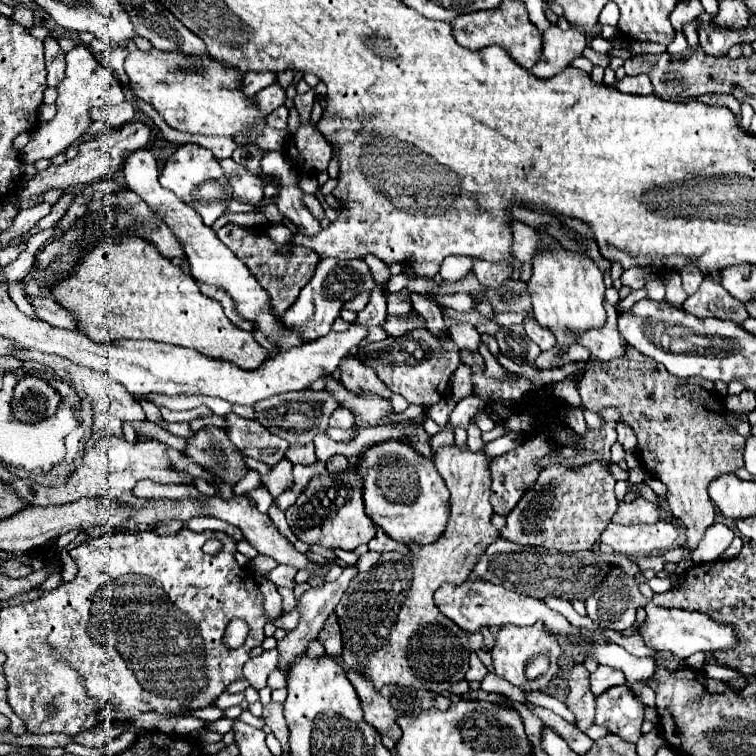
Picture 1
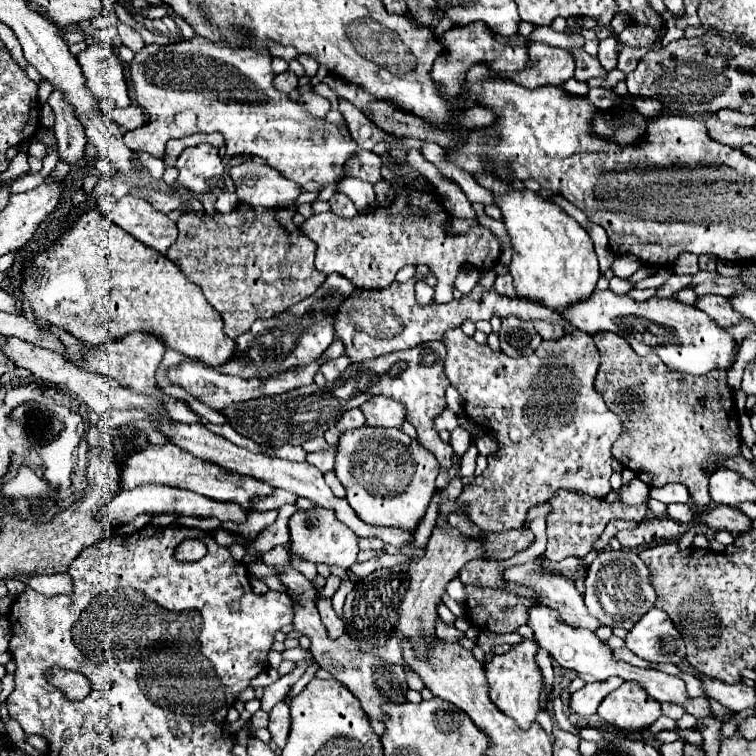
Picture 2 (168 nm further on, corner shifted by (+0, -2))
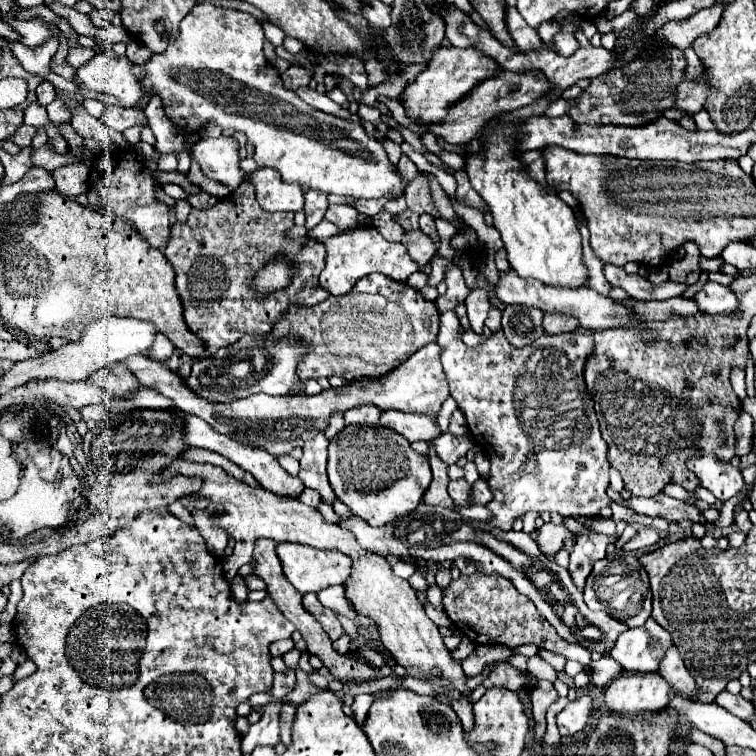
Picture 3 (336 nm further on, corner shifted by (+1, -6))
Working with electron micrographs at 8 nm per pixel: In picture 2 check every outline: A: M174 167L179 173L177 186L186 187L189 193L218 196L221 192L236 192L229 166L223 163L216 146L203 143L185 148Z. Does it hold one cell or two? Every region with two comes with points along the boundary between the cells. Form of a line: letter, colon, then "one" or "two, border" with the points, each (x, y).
A: one

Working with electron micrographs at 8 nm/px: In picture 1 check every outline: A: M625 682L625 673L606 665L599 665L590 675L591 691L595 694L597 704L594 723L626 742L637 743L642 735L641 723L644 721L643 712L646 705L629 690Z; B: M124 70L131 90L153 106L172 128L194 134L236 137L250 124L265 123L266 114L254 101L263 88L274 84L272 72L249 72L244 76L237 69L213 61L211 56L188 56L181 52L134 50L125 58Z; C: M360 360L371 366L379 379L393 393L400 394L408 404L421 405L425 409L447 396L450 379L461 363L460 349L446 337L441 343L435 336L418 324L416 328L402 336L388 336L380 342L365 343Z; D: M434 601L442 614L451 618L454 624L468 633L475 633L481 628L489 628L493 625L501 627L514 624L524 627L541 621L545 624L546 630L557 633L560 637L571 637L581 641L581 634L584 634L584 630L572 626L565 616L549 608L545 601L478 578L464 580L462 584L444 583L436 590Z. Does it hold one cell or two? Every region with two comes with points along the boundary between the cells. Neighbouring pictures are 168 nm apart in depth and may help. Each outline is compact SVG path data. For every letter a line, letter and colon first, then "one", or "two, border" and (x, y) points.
A: two, border (624, 684), (612, 685), (596, 697)
B: two, border (243, 76), (239, 83), (239, 91), (246, 98), (253, 99)
C: one
D: one

